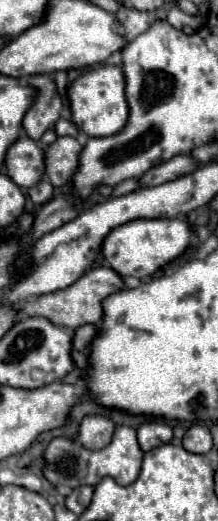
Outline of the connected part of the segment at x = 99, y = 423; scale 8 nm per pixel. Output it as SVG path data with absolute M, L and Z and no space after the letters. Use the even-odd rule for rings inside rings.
M99 415L85 417L81 421L77 439L85 449L91 449L91 451L103 449L109 445L113 429L115 429L115 425L107 417L99 417Z

